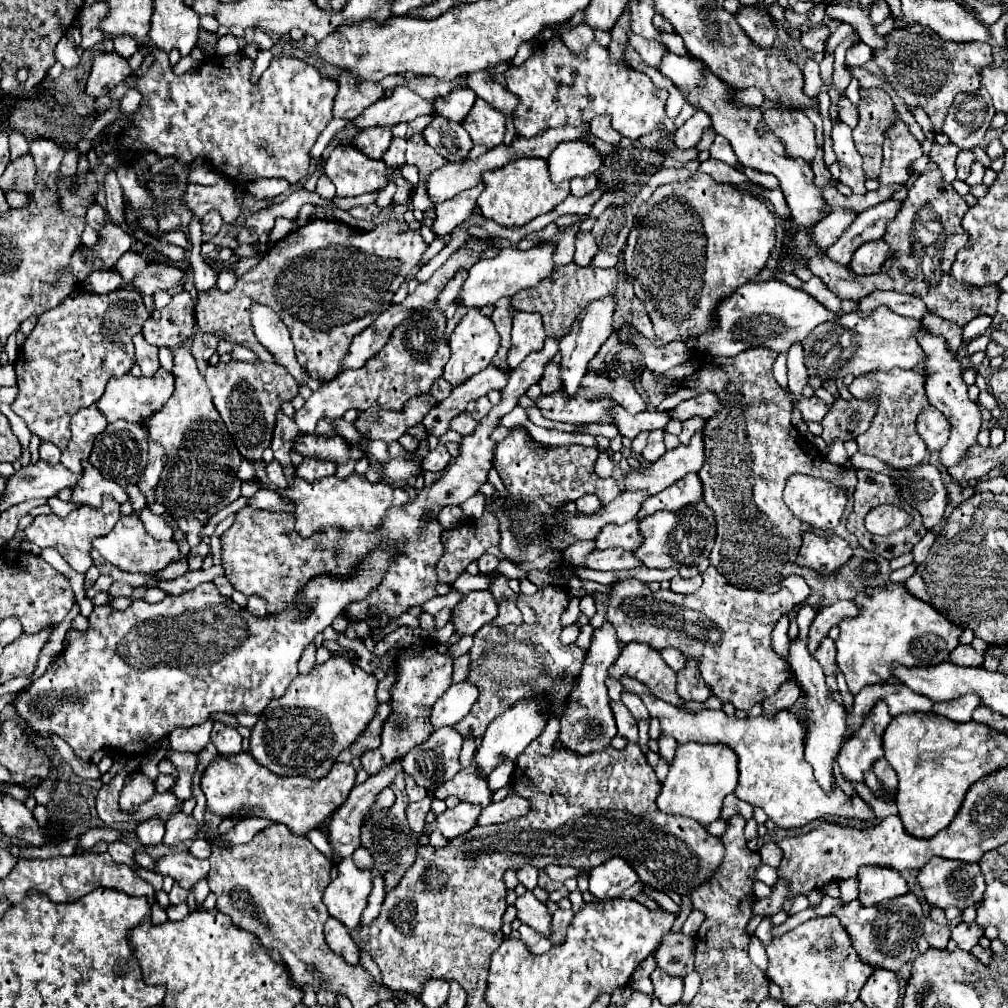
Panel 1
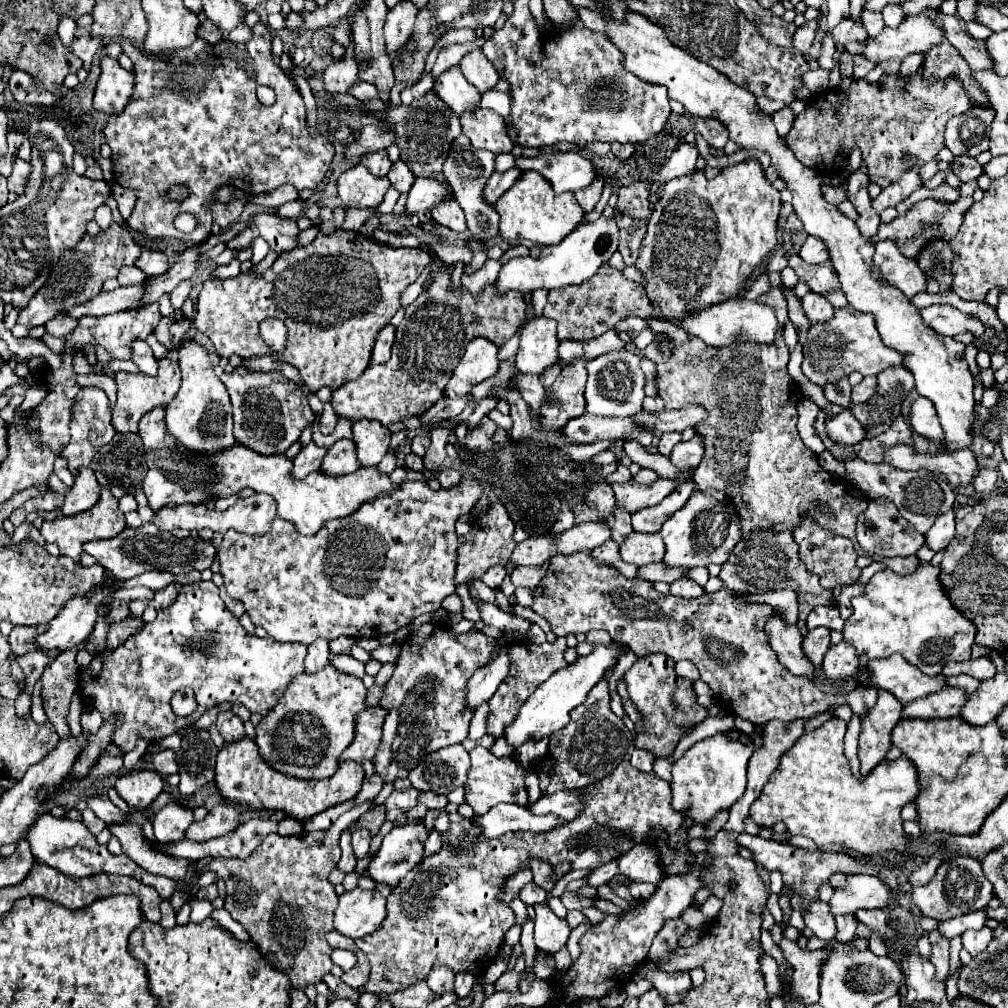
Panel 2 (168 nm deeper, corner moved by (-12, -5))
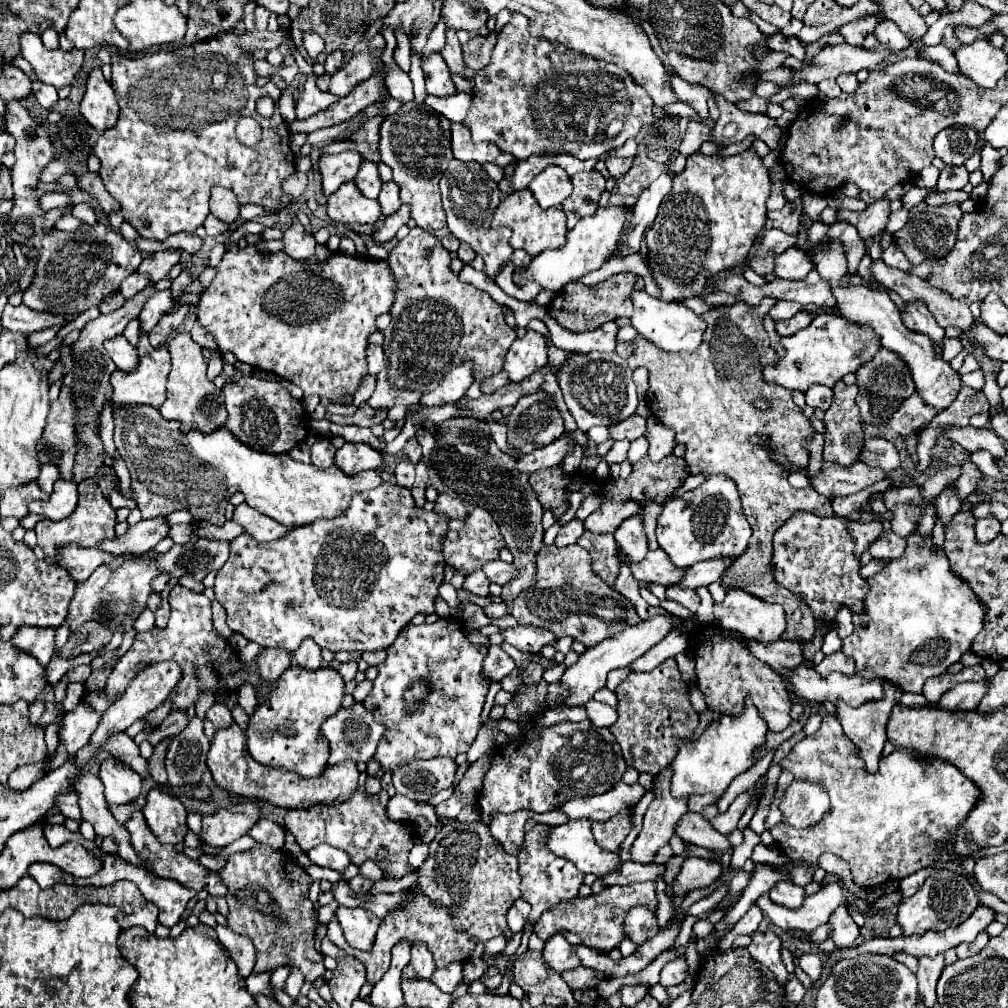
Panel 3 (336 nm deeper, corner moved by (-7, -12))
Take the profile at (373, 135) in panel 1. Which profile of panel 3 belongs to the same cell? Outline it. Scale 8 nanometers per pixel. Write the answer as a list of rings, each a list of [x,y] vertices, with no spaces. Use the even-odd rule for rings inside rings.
[[[363,162],[361,170],[357,172],[355,184],[367,198],[377,198],[381,192],[381,184],[383,184],[379,178],[379,172],[377,172],[377,164]]]

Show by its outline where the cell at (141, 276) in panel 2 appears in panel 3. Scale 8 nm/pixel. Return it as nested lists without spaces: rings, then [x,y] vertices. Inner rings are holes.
[[[131,274],[129,278],[125,278],[119,286],[119,292],[123,294],[123,298],[133,298],[137,292],[141,292],[145,286],[149,284],[149,278],[145,278],[143,274]]]

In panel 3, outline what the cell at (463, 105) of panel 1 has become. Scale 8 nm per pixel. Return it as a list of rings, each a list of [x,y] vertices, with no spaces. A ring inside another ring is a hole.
[[[431,54],[427,60],[423,60],[423,72],[427,80],[427,94],[433,94],[437,98],[447,98],[457,94],[457,88],[451,80],[451,72],[445,66],[441,54]]]

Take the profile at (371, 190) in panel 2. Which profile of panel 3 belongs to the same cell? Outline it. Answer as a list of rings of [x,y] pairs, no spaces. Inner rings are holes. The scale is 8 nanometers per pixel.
[[[345,182],[327,200],[327,214],[341,224],[367,224],[381,216],[379,200],[361,194],[355,182]]]

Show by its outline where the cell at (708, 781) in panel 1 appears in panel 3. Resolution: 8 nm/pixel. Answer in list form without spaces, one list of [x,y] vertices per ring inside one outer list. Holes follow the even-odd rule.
[[[747,706],[741,718],[723,716],[719,722],[711,724],[699,740],[681,742],[679,752],[671,762],[673,796],[689,798],[695,794],[713,794],[715,798],[721,798],[729,788],[731,780],[749,770],[749,762],[753,762],[753,750],[765,742],[765,732],[767,726],[765,720],[759,716],[757,708]]]

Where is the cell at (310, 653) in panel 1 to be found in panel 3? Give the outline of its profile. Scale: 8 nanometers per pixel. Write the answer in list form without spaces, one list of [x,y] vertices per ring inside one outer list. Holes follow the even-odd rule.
[[[307,638],[295,652],[293,652],[293,660],[297,666],[303,666],[305,670],[317,670],[323,666],[321,660],[321,648],[317,642],[313,642],[311,638]]]

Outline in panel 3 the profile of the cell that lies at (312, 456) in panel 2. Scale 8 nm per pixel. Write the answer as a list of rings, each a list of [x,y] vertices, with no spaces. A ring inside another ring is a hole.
[[[321,438],[311,448],[311,464],[319,470],[329,468],[333,464],[333,454],[335,454],[335,446],[327,438]]]

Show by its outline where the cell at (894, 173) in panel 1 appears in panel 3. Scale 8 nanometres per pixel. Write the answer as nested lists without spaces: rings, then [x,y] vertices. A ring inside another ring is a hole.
[[[887,198],[869,204],[863,212],[839,210],[839,214],[837,214],[837,218],[845,218],[845,222],[853,222],[853,226],[857,226],[857,230],[861,230],[863,238],[883,234],[887,222],[889,222],[889,216],[891,216],[891,202]]]

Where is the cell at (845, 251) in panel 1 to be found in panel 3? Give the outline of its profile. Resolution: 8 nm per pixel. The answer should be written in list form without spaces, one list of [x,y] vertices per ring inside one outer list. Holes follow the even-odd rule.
[[[919,204],[915,208],[911,208],[911,216],[905,228],[901,228],[897,232],[897,240],[895,246],[903,250],[903,254],[909,258],[909,262],[913,266],[921,264],[923,260],[929,258],[943,258],[945,254],[949,254],[949,250],[953,248],[955,240],[957,240],[957,224],[961,218],[961,208],[959,204],[947,204],[947,206],[927,206],[927,204]]]

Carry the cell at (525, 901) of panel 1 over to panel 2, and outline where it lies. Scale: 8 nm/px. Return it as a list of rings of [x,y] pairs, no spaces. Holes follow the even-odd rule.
[[[546,903],[536,905],[536,921],[534,921],[534,943],[538,949],[546,953],[560,951],[570,935],[570,925],[566,919],[556,917]]]

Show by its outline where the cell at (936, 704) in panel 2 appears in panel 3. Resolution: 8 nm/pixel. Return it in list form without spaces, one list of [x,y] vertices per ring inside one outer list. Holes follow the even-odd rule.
[[[987,680],[983,682],[963,682],[957,684],[953,690],[945,692],[939,702],[935,702],[933,706],[941,708],[941,710],[949,710],[949,712],[965,712],[965,710],[975,710],[977,702],[983,698],[987,690]]]

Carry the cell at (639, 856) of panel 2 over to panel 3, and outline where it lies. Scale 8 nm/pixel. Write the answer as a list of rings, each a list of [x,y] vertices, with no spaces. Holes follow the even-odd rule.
[[[665,768],[661,774],[655,776],[653,784],[657,798],[649,804],[647,814],[643,818],[643,828],[639,836],[635,838],[631,846],[631,860],[639,864],[651,864],[657,850],[675,834],[677,822],[687,814],[687,802],[685,798],[673,798],[671,796],[671,774],[669,768]]]

